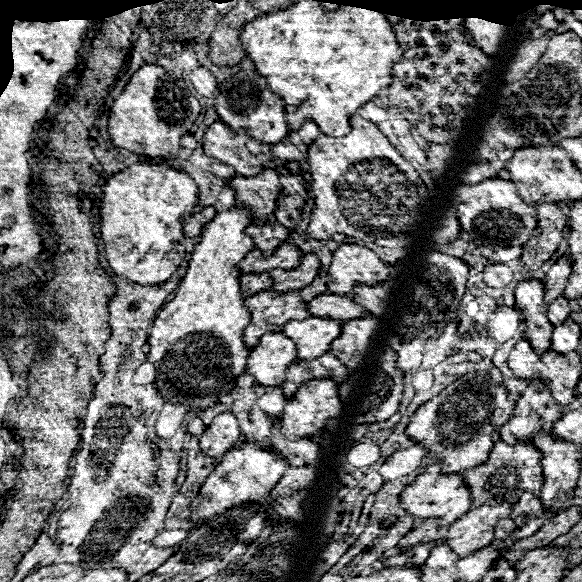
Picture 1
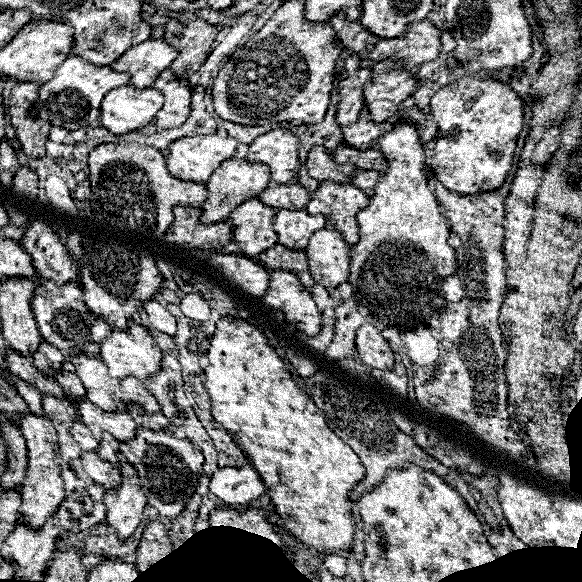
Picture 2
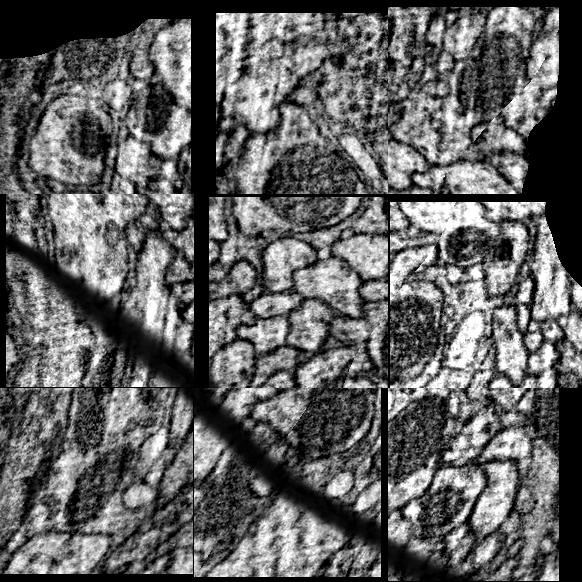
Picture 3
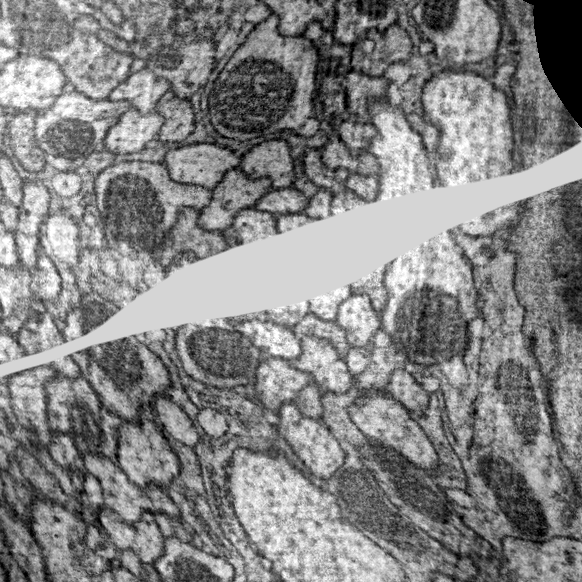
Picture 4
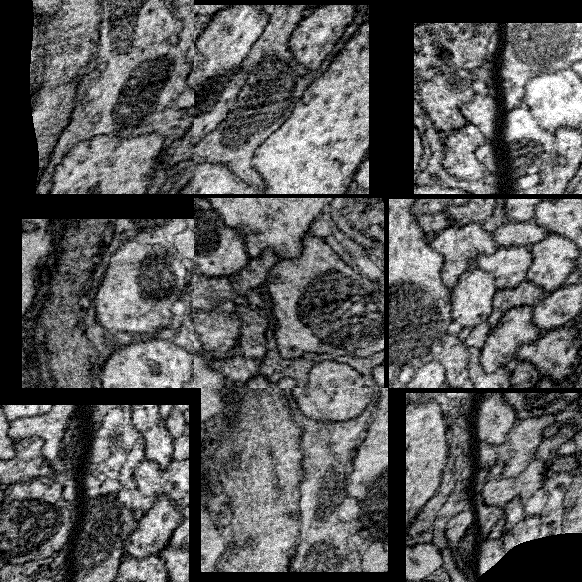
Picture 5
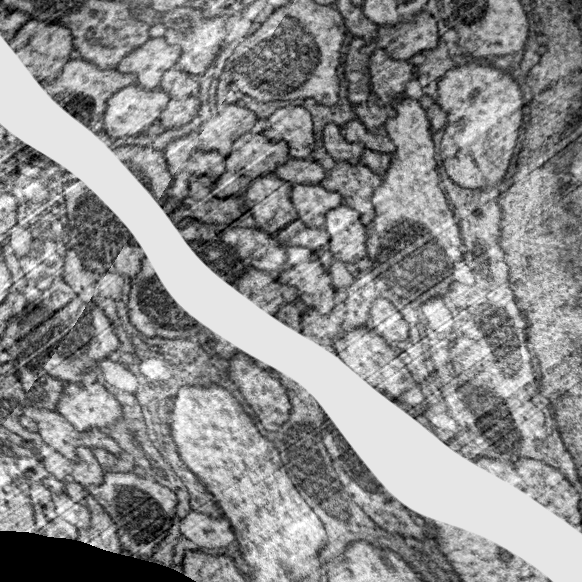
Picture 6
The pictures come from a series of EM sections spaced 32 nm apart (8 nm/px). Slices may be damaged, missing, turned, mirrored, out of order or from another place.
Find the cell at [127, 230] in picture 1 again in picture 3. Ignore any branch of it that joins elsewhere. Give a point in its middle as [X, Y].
[89, 216]

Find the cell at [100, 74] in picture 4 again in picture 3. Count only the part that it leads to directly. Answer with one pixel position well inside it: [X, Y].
[491, 86]

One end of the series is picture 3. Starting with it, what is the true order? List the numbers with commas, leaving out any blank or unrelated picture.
3, 2, 5, 6, 1, 4

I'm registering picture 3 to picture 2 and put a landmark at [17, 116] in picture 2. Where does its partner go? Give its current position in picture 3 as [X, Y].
[519, 252]

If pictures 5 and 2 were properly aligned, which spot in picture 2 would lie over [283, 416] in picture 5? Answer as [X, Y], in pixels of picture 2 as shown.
[520, 184]

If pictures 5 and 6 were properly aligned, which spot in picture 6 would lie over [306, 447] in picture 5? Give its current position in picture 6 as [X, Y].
[497, 216]

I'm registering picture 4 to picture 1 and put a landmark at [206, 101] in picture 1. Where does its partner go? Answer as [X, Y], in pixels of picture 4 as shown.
[410, 6]

